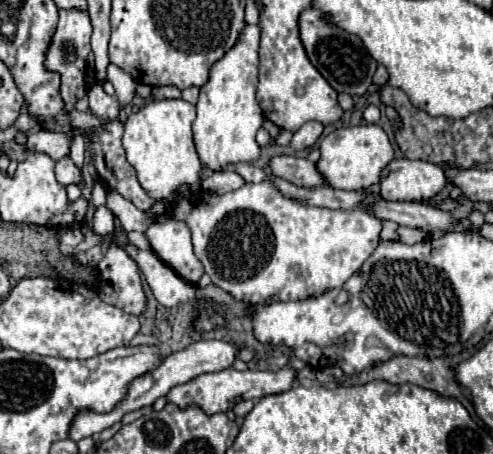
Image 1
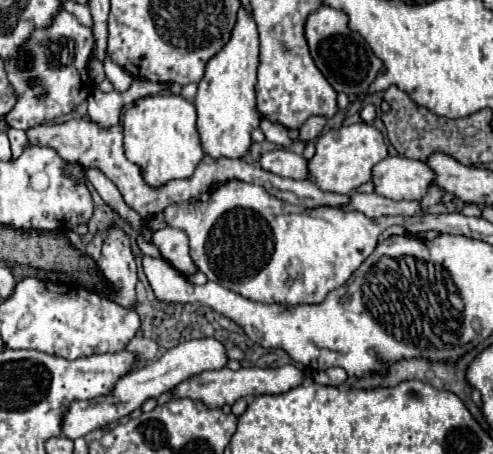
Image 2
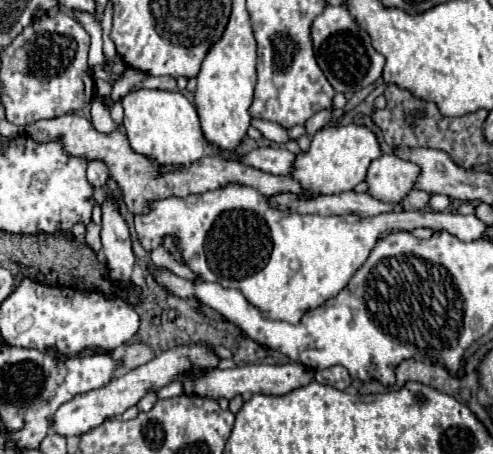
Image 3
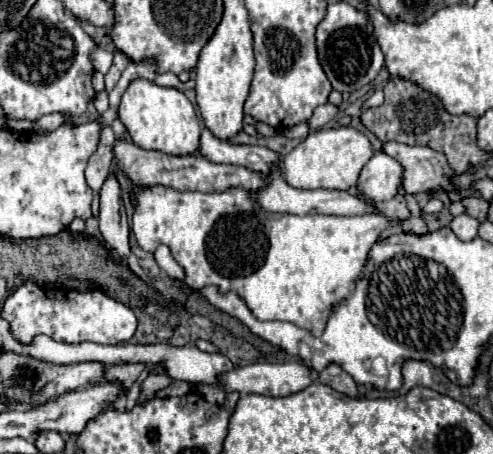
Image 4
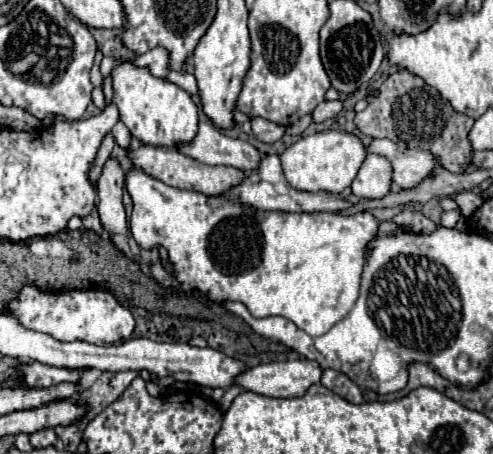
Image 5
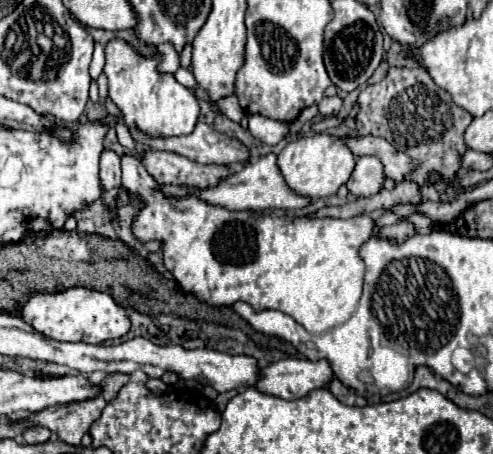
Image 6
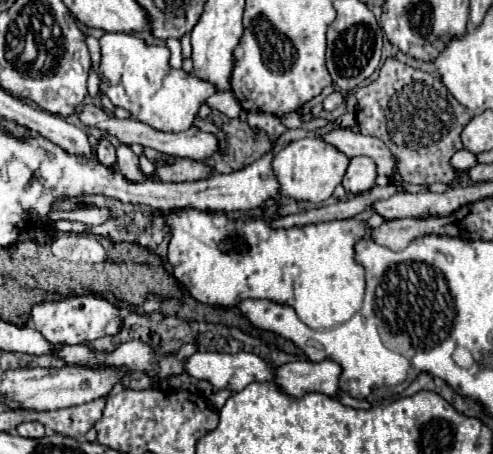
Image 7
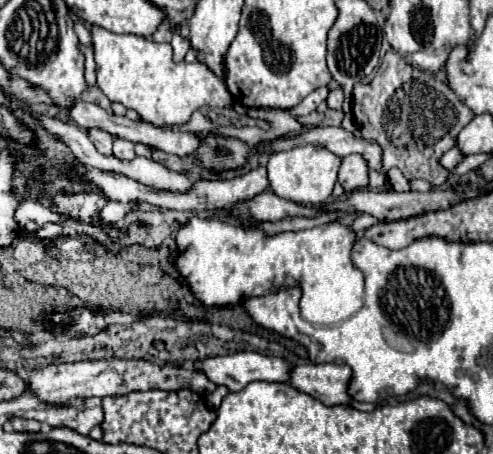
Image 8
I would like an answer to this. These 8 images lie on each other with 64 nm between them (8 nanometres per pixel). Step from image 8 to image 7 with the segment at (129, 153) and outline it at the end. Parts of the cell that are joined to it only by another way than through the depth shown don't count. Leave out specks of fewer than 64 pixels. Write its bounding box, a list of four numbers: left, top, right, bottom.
[116,144,148,184]

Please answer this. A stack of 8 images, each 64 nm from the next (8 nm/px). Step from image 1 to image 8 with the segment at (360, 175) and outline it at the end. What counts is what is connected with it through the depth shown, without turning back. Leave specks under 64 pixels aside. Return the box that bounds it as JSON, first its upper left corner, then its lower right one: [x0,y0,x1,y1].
[268,144,342,204]

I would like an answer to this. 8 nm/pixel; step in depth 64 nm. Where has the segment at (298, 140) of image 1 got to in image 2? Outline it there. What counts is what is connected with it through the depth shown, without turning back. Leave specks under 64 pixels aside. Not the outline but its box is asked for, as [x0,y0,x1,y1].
[298,116,326,144]

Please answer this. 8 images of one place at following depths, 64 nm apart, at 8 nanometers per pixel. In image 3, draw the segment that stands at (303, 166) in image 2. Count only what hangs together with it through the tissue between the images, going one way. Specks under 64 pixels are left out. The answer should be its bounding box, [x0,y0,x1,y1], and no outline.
[242,148,296,176]

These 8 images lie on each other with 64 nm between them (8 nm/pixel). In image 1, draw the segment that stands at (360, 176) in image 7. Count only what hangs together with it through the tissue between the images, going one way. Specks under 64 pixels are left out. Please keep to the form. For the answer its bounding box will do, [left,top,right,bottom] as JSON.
[380,160,448,202]

